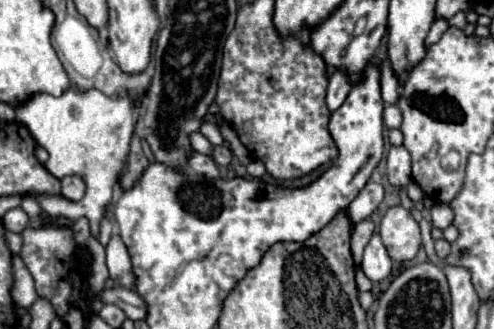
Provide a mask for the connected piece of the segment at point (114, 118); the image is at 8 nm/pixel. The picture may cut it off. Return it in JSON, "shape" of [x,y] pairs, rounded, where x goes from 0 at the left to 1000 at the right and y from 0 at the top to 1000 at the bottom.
{"shape":[[[134,274],[126,292],[73,286],[32,334],[32,365],[49,377],[65,419],[93,450],[97,486],[85,498],[105,535],[162,535],[174,559],[174,590],[162,614],[134,614],[134,602],[105,602],[105,657],[178,663],[182,711],[198,723],[198,693],[219,632],[227,626],[227,571],[243,547],[263,462],[263,419],[271,395],[271,340],[259,298],[219,298],[198,274]]]}

